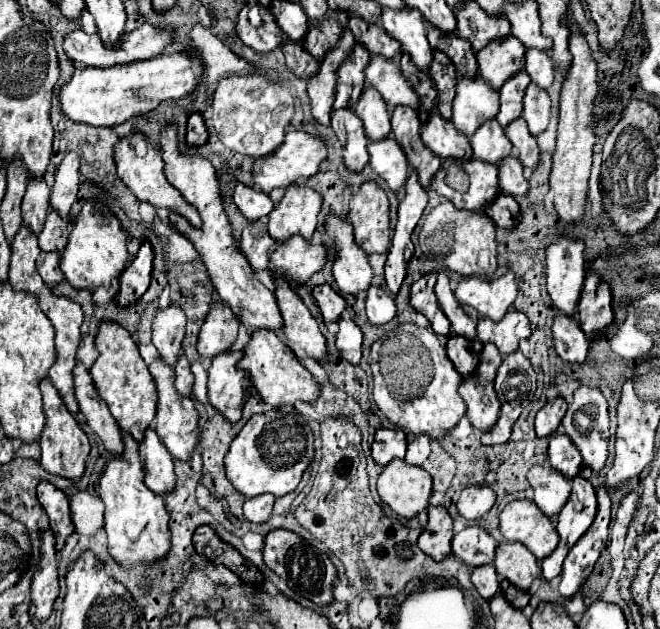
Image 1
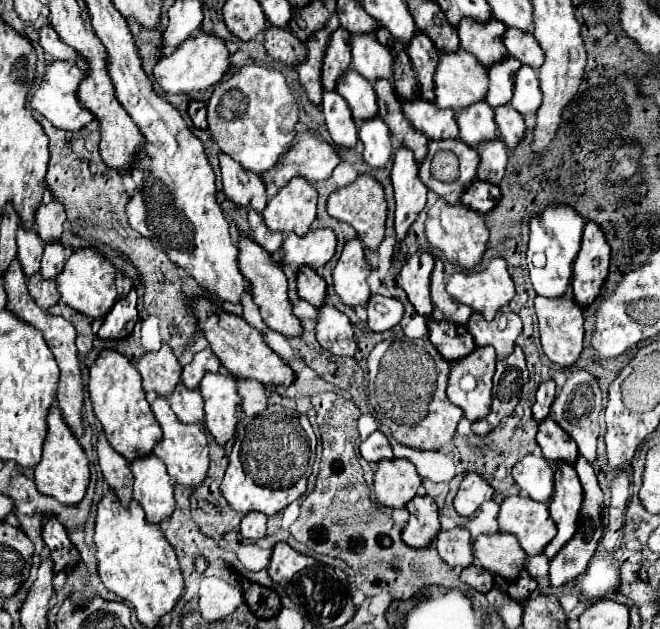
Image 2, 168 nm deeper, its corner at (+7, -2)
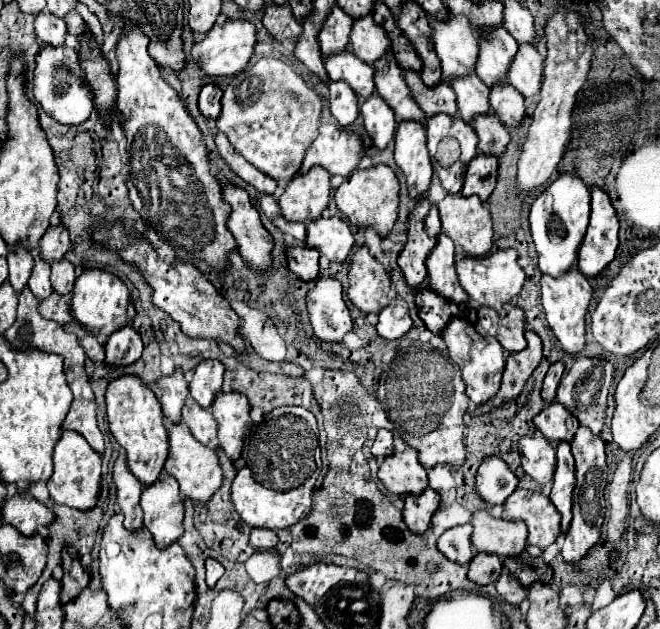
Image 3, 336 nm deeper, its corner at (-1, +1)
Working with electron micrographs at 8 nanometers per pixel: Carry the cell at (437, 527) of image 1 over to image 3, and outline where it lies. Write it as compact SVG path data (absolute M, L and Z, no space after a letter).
M426 488L420 496L404 496L402 516L406 526L416 534L426 532L430 528L430 520L438 504L440 504L440 496L432 488Z

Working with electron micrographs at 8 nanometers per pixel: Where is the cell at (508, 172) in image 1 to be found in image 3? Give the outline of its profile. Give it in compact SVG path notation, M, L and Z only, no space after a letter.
M494 112L476 116L472 126L480 138L478 150L482 150L484 154L496 154L496 156L500 156L506 150L506 144L510 142L510 134L504 128L504 124L500 124L500 118L494 116Z

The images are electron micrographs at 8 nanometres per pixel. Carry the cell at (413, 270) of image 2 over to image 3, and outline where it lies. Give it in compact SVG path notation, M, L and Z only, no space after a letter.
M428 198L424 200L418 200L414 210L410 212L408 216L408 242L404 246L404 250L400 252L400 258L398 258L398 266L402 268L404 276L406 276L406 282L410 286L420 286L424 280L426 280L426 258L430 254L430 250L434 248L436 244L436 236L442 232L440 228L440 216L438 216L438 208L430 204Z

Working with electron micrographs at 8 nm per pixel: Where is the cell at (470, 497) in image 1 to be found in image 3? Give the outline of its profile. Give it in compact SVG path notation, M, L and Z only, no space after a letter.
M498 456L482 460L476 472L476 490L490 504L502 504L518 486L516 474Z

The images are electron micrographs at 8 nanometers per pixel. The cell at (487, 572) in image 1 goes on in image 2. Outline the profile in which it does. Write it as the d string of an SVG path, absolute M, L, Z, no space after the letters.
M476 565L466 567L466 569L462 571L460 579L462 579L466 585L474 587L476 591L480 591L480 593L488 593L488 591L494 587L494 577L492 577L488 571L484 571L482 567L476 567Z

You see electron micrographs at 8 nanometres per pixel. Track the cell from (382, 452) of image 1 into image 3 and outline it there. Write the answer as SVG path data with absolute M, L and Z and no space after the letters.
M378 430L378 436L372 444L372 454L378 458L378 456L388 456L394 452L394 446L392 446L392 432L390 430Z

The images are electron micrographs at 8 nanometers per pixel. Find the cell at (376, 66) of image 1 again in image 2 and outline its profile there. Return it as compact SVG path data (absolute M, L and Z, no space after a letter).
M352 35L352 69L358 71L364 79L370 83L376 83L378 79L388 79L392 81L392 53L378 43L374 35Z

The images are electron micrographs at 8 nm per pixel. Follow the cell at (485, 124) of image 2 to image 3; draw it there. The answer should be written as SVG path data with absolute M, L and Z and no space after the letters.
M476 74L460 76L450 86L458 96L458 114L464 122L472 122L474 114L486 114L490 110L490 88Z

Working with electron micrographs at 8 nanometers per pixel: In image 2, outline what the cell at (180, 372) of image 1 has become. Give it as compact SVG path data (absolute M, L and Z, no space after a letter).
M180 381L176 385L176 391L170 395L170 407L176 413L176 417L184 423L202 423L204 419L204 409L202 409L202 397L200 391L188 391L184 383Z

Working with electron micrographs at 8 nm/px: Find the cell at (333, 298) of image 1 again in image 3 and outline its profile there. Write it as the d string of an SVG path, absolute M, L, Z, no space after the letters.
M292 246L286 248L286 260L288 260L288 268L300 276L306 282L316 280L318 276L318 252L316 248L308 248L308 246Z

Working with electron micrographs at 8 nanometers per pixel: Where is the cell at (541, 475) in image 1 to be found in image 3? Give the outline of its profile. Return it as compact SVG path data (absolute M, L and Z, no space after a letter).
M524 436L518 440L522 468L538 484L548 484L556 470L556 448L544 436Z

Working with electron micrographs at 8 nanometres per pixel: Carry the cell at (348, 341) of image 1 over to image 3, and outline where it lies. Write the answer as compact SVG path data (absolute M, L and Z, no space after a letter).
M320 274L306 294L306 308L310 314L310 324L314 334L322 340L342 342L342 338L352 330L350 310L342 296L342 284Z

